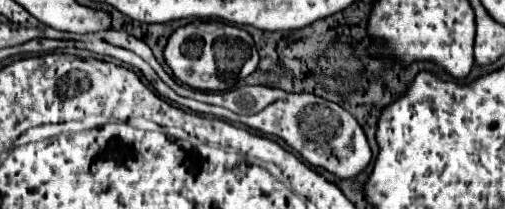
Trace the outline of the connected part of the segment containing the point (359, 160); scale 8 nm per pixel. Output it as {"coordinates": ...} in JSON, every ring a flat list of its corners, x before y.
{"coordinates":[[113,31,113,35,117,37,113,41,113,45,117,47,123,47,123,61,137,67,139,71,143,71,143,75,153,83,153,87,159,91,159,95,163,95,165,99,181,105,181,107,187,107,191,111,197,111,197,113,207,113,207,115,213,115,213,117,219,117,219,119,225,119,225,121,233,121,233,123,243,123,263,135,275,135,275,137,281,137,283,141,287,141,295,151,299,151,299,155,309,161,311,165,315,167,325,167,327,171,339,175,341,179,347,179,347,177,355,177,361,169,365,169,371,161,371,149,369,149,369,143,367,143,367,137,361,129,361,125,351,117,351,113,347,113,341,105,333,103,333,101,327,101,323,97,317,97,313,93,289,93,285,99,279,99,275,101,273,105,269,105,267,109,263,109,261,113,257,115,237,115,237,113,231,113,229,109,223,109,223,107,213,107,213,105,205,105,205,103,199,103,199,101,193,101,193,99,185,99,181,95,177,95,173,89,169,89,153,69,161,69,159,61,155,59,153,51,149,49,149,45,143,41,143,39,137,39,133,37,131,33,125,33,125,31]]}

